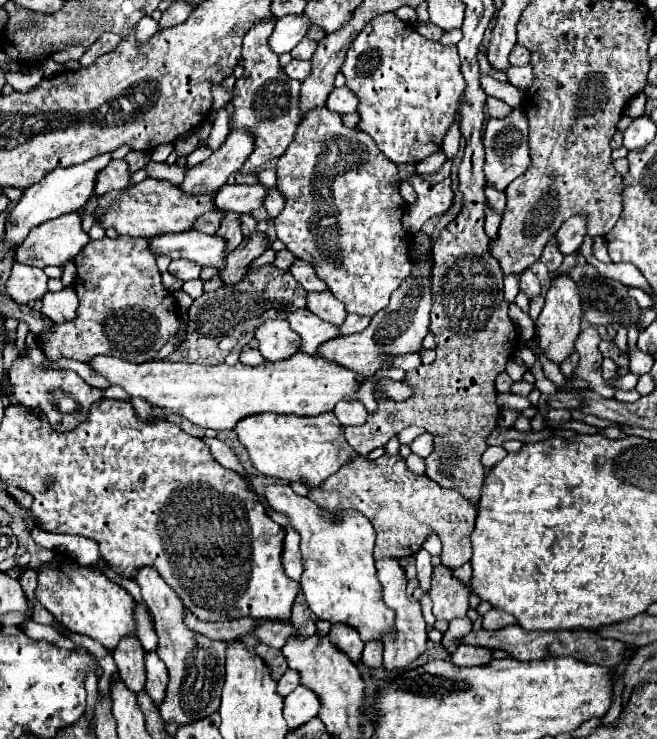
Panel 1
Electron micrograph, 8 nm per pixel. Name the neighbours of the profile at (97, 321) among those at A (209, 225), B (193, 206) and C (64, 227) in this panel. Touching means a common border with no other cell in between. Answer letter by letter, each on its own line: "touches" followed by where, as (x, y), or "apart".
A: apart
B: touches (133, 237)
C: touches (80, 250)

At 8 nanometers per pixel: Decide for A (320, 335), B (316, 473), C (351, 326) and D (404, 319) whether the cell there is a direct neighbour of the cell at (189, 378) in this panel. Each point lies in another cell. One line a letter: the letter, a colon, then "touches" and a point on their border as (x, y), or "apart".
A: touches (306, 353)
B: touches (281, 414)
C: apart
D: touches (339, 365)

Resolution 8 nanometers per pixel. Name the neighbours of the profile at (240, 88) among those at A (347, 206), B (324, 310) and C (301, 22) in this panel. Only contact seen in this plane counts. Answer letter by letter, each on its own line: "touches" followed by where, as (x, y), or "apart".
A: touches (292, 138)
B: apart
C: touches (268, 38)

